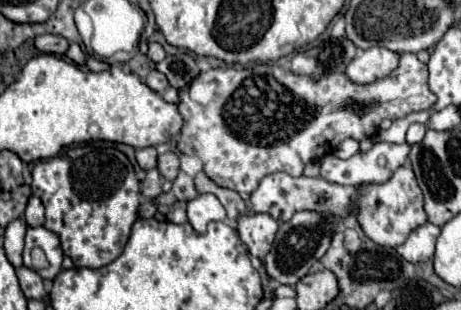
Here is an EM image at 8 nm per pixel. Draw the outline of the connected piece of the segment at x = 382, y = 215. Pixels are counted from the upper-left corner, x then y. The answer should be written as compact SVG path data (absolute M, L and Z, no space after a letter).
M409 163L401 165L389 177L389 181L361 187L335 185L323 177L291 177L287 173L271 173L251 193L249 207L253 213L267 213L279 223L289 221L297 211L317 211L323 217L347 217L353 213L353 209L357 209L357 221L363 233L369 233L369 239L383 247L401 245L411 231L427 223L427 213L423 209L423 191L419 189Z

